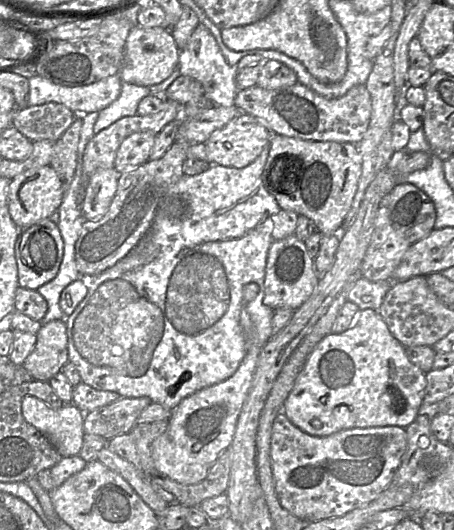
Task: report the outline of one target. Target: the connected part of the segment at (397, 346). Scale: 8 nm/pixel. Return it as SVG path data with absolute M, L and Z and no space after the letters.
M360 310L350 328L341 333L330 333L316 345L299 373L282 413L300 430L318 437L352 428L406 428L419 415L427 380L426 373L408 359L405 349L391 334L378 310Z

